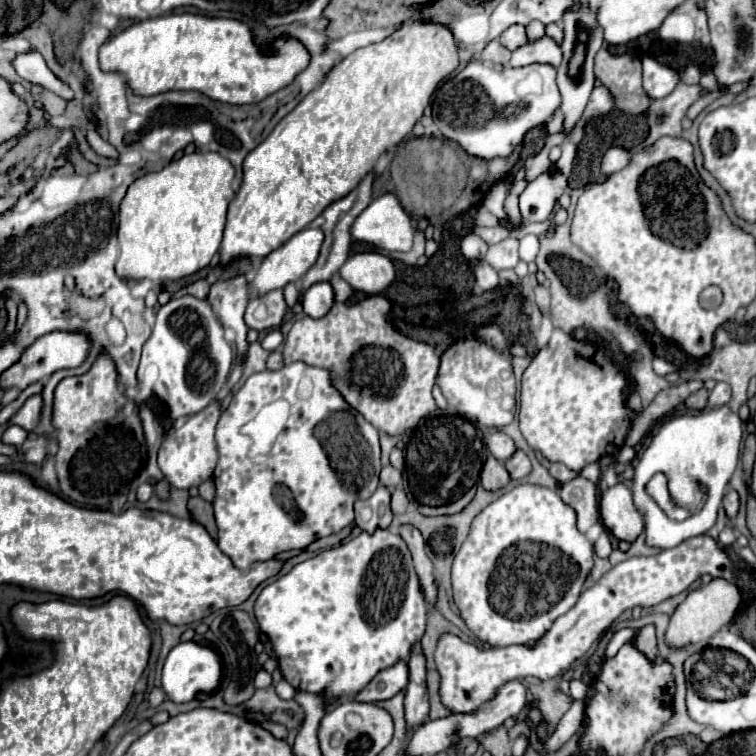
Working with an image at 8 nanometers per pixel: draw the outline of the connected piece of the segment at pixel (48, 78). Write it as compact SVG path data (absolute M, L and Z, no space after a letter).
M31 49L27 53L19 53L11 61L11 65L15 67L15 71L21 79L27 79L29 83L35 83L35 85L43 85L45 89L57 93L63 99L73 99L73 91L49 71L43 55L37 49Z

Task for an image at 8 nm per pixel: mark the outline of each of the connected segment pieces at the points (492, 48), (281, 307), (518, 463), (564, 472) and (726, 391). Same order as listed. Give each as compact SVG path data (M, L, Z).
M491 41L483 53L481 53L483 61L493 61L499 65L505 65L511 59L511 51L507 51L507 47L503 47L499 41Z
M277 289L249 301L245 311L245 323L249 329L255 329L255 331L275 329L281 325L285 311L287 311L287 305L283 299L283 291Z
M517 451L507 463L505 463L511 479L523 479L531 473L531 461L523 451Z
M553 463L553 465L549 467L549 473L551 473L551 475L553 475L561 485L565 485L565 483L569 483L571 479L577 477L577 473L571 471L569 467L565 467L563 463Z
M717 383L715 389L709 393L709 407L717 409L727 405L731 399L731 387L727 383Z

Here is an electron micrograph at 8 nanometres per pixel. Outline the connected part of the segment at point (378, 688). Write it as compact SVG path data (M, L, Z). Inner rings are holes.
M399 661L397 665L379 671L379 675L375 675L375 679L363 691L359 691L355 699L361 703L375 703L381 699L391 699L395 693L407 687L407 679L409 679L407 663Z

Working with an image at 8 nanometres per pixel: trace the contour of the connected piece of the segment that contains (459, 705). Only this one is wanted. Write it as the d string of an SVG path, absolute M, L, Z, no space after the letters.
M699 535L679 543L673 549L665 549L659 555L633 557L615 565L607 575L581 593L575 607L559 617L533 649L527 645L479 649L473 643L461 641L457 635L443 635L435 651L437 669L441 673L441 699L455 713L469 713L475 711L483 701L491 699L497 687L507 681L523 679L527 675L537 679L553 679L567 671L575 659L585 655L627 607L653 607L663 599L685 591L697 577L705 573L733 581L733 563L715 539Z

